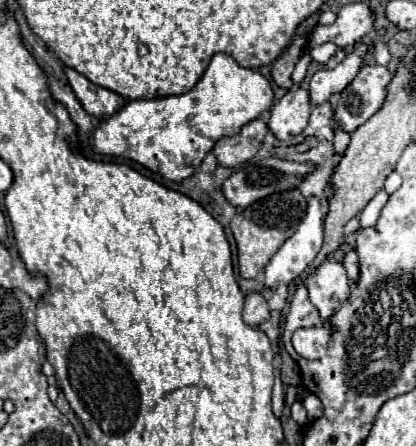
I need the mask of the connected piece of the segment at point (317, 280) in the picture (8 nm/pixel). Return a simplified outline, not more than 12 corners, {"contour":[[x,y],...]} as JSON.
{"contour":[[327,256],[305,286],[321,318],[351,292],[345,266]]}

